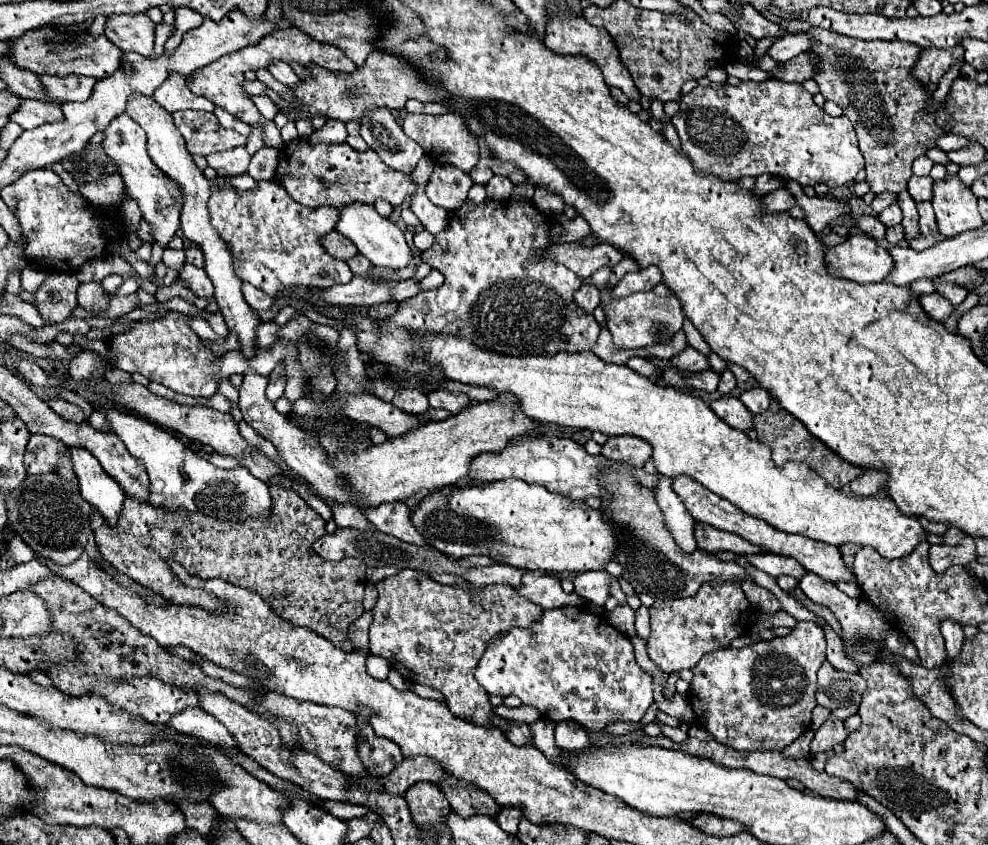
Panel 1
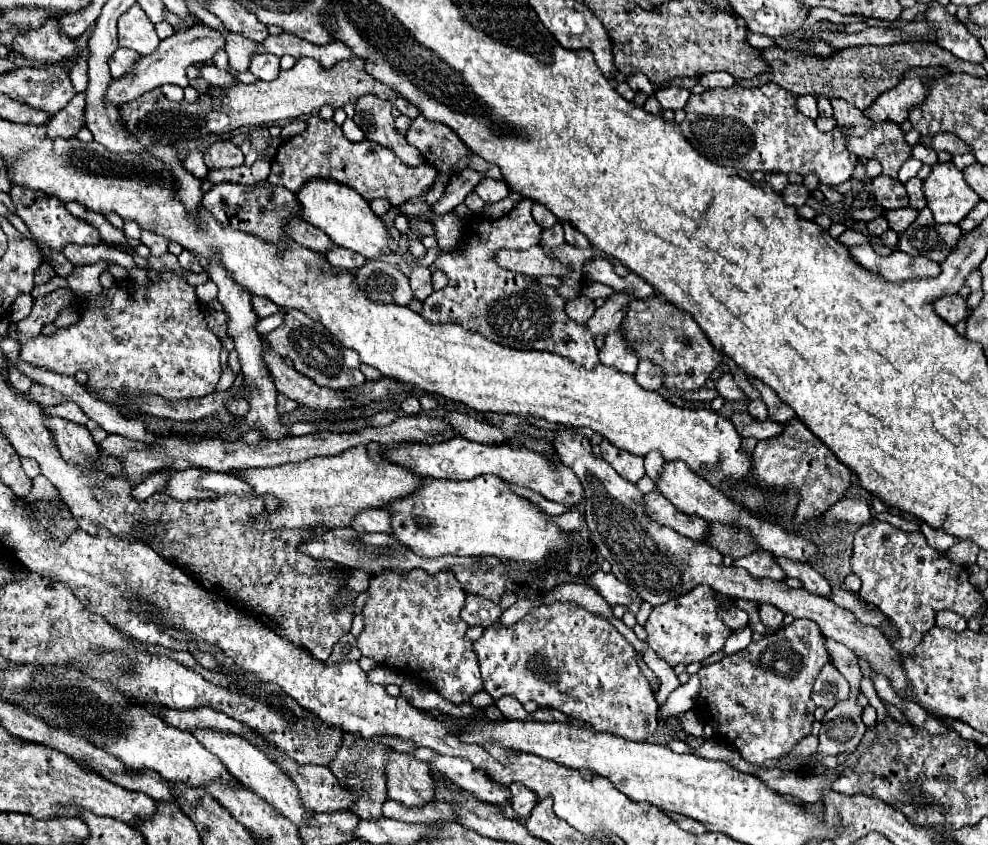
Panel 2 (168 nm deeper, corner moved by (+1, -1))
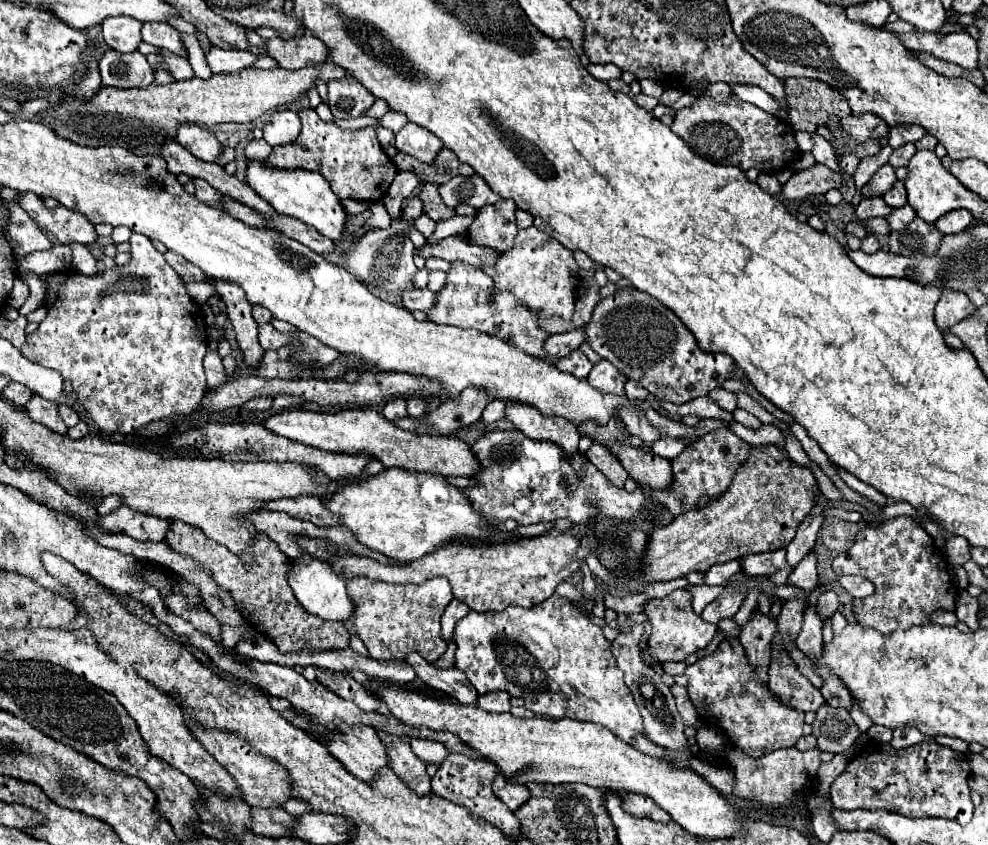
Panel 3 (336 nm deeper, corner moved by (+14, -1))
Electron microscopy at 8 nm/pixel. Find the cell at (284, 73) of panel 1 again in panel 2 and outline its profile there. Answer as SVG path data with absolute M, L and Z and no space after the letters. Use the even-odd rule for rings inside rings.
M255 54L249 64L249 72L259 80L273 80L279 72L279 58L273 54Z

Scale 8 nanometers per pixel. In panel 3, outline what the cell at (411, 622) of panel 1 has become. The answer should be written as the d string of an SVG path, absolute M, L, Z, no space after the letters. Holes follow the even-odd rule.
M366 576L346 580L346 592L352 598L354 628L374 660L404 660L410 652L418 652L426 662L434 664L446 652L440 632L440 618L450 604L452 590L448 580L432 578L424 584L388 584Z

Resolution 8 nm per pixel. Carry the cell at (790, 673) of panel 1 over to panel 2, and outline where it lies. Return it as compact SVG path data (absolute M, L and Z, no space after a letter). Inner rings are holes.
M795 618L775 634L751 642L743 652L701 666L697 672L701 692L695 712L699 718L711 722L717 728L715 736L731 744L747 762L763 764L765 760L781 758L801 738L811 734L813 712L817 708L811 700L811 688L827 662L829 654L817 624L807 618Z

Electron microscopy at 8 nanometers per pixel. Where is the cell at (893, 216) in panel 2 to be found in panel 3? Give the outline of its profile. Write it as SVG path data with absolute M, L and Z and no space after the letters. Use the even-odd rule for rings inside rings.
M908 204L902 206L902 208L894 208L894 212L890 212L890 214L886 216L888 226L890 226L890 232L896 232L896 230L904 228L906 224L910 224L914 216L916 216L916 212L914 212Z

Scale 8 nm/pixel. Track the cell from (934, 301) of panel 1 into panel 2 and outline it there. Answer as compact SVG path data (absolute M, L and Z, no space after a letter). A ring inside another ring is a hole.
M953 294L953 296L945 296L945 298L939 298L935 302L935 312L945 320L949 322L951 326L955 326L957 322L965 320L969 316L969 308L967 308L967 300L959 294Z

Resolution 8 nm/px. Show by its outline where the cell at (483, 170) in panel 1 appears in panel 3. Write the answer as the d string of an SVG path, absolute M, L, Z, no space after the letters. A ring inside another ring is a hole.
M398 216L392 220L392 224L384 230L370 230L366 232L358 244L352 246L350 252L344 254L344 266L352 276L356 276L362 282L376 282L372 284L372 292L386 300L386 302L400 302L402 292L412 288L412 276L416 274L416 266L412 262L414 256L414 244L410 242L410 230L414 228L414 218Z

